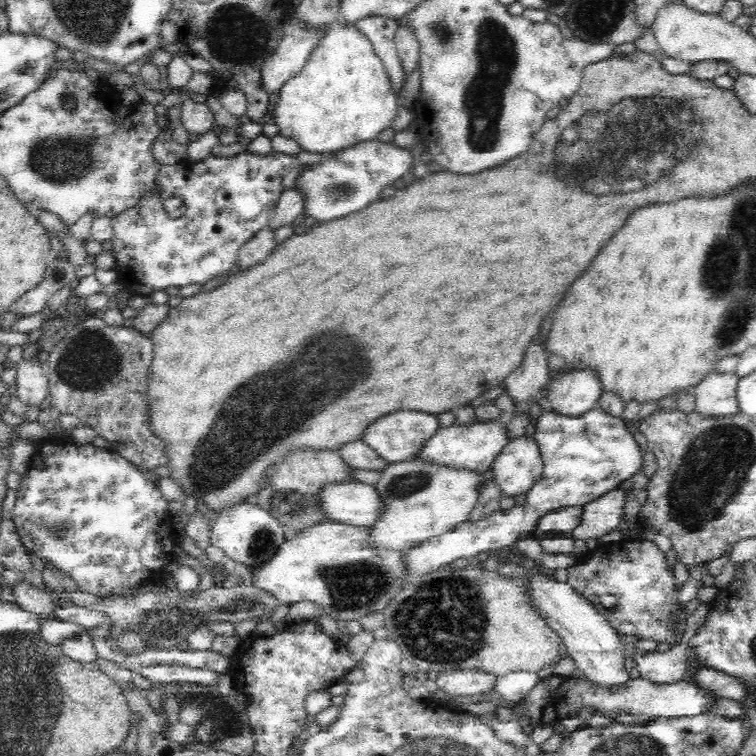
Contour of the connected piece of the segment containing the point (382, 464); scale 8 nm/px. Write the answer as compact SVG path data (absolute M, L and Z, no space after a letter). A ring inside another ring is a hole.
M363 439L349 442L337 452L344 459L344 462L348 464L348 467L356 470L382 472L389 464L379 454L376 454Z

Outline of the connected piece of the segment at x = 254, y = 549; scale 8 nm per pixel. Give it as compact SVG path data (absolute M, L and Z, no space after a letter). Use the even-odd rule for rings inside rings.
M244 503L220 513L218 518L211 520L209 529L210 545L221 548L239 569L249 572L256 572L270 561L286 540L286 527L257 504Z

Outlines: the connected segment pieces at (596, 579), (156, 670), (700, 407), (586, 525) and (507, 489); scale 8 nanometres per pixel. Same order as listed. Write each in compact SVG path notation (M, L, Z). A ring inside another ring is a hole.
M623 538L608 544L604 552L600 552L598 546L567 571L567 583L576 594L590 601L618 634L654 642L676 642L678 632L672 624L670 608L676 604L678 589L673 571L666 565L666 557L654 541ZM604 594L616 596L614 607L606 608L600 603L600 596Z
M179 664L142 666L138 673L153 684L190 683L214 687L218 684L218 676L220 676L220 673L212 670L192 668Z
M712 370L700 383L696 384L691 391L694 394L696 413L707 417L728 417L741 413L739 403L737 402L736 384L739 382L735 372L721 374Z
M617 488L583 506L580 522L571 530L572 538L596 540L623 526L623 508L627 491Z
M514 437L491 466L492 480L503 496L526 494L543 474L539 445L532 437Z

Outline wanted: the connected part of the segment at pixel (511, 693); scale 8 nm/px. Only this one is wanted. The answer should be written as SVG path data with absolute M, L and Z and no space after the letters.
M510 672L498 676L493 690L498 692L504 700L519 704L520 701L527 699L528 692L540 680L536 672Z

